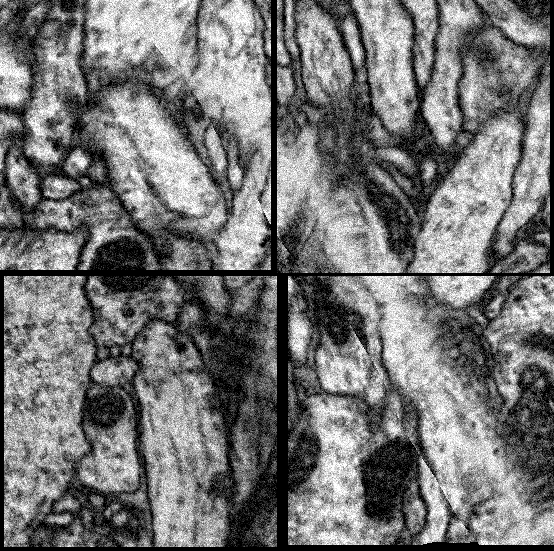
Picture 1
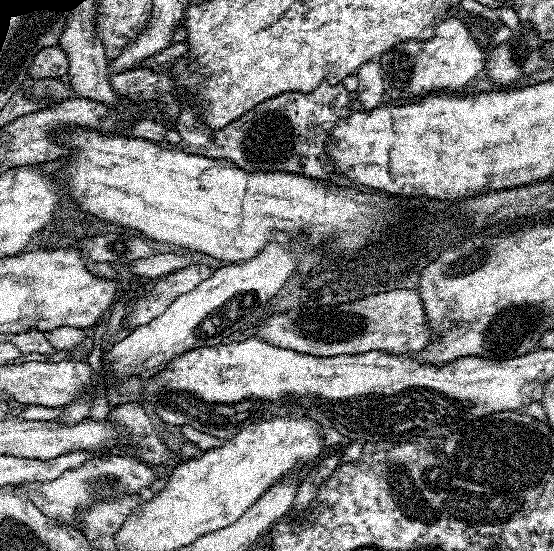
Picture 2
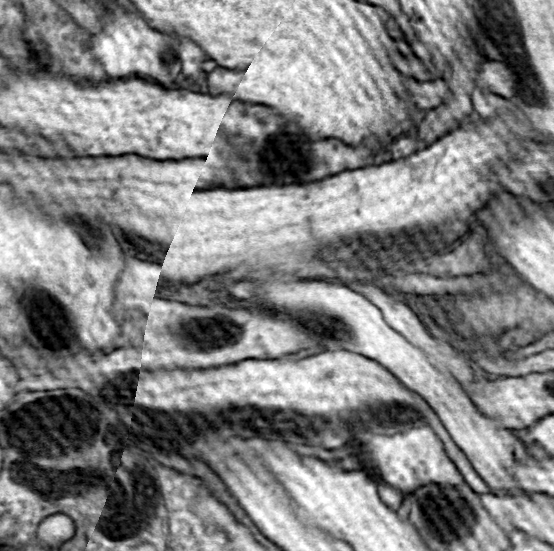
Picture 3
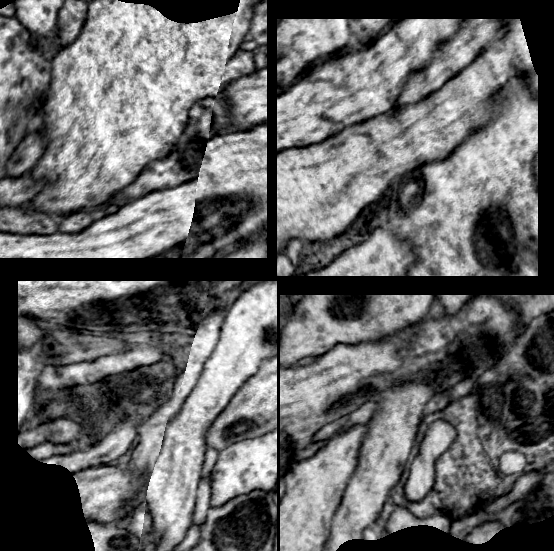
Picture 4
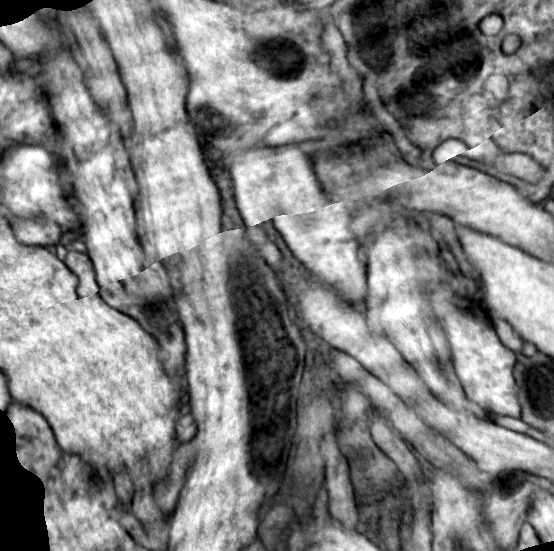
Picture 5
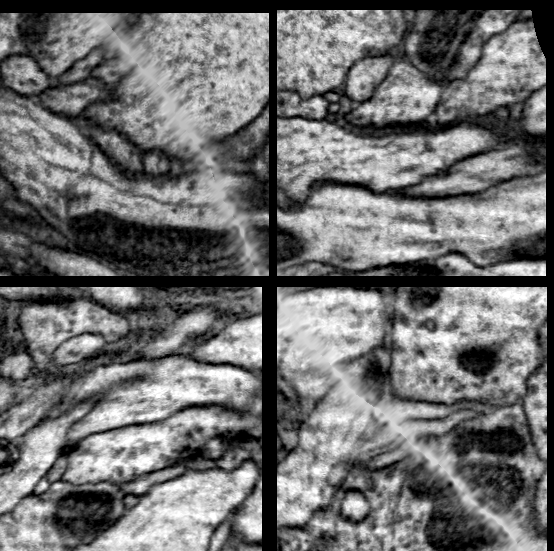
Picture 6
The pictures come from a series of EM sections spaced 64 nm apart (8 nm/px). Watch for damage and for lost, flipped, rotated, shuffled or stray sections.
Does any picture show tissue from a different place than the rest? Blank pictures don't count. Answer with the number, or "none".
none

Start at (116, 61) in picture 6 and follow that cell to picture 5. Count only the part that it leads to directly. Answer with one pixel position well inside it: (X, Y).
(124, 486)

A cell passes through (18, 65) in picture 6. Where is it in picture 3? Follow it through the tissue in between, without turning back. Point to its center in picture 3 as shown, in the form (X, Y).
(493, 77)

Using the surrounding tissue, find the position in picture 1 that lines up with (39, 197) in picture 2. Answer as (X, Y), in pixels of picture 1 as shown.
(127, 43)

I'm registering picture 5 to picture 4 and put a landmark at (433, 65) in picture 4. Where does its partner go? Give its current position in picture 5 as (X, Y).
(93, 64)

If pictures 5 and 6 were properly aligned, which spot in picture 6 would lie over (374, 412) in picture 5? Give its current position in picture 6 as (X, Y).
(99, 343)

